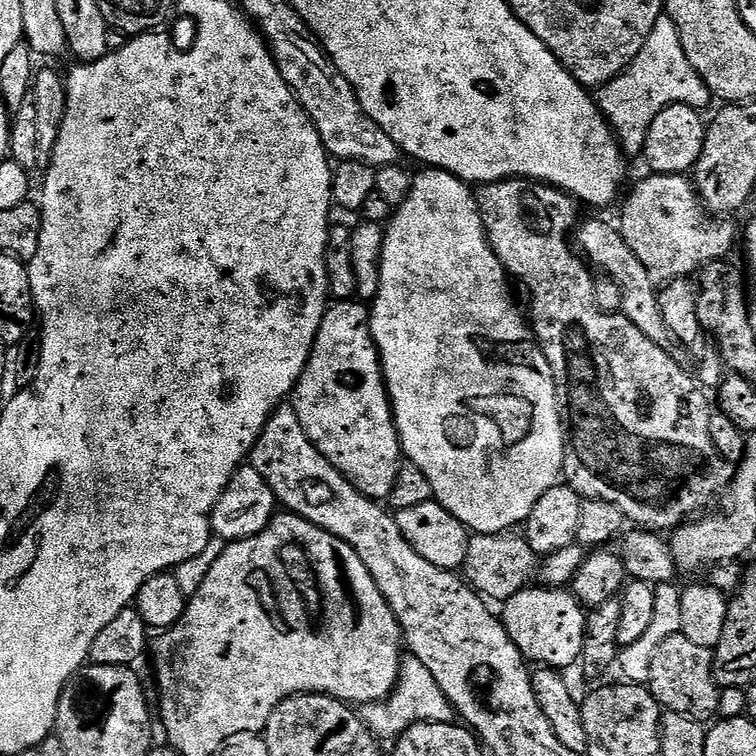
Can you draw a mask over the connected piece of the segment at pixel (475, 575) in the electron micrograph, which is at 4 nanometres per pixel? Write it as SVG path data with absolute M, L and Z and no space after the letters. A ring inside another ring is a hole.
M512 530L496 534L475 533L469 537L464 574L470 586L482 594L483 597L491 601L497 600L497 602L503 602L531 583L530 578L532 576L534 578L537 575L539 565L539 556L536 555L528 540L521 533Z

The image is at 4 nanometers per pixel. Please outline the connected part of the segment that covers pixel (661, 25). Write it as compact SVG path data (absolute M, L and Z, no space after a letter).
M667 14L654 22L654 30L650 38L646 38L646 46L630 62L630 66L618 78L614 78L598 92L600 113L608 119L608 124L615 132L625 157L639 157L644 150L647 131L651 123L662 110L672 104L685 104L697 110L704 110L710 101L710 93L706 82L690 66L690 58L686 58L686 50L682 50L682 38L678 38L678 26Z

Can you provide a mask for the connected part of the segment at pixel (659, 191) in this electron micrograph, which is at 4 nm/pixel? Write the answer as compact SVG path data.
M648 174L629 194L620 212L618 227L626 246L634 250L638 262L646 266L653 280L683 280L699 273L713 260L725 259L736 240L734 225L707 224L704 216L706 209L700 202L700 193L687 175Z

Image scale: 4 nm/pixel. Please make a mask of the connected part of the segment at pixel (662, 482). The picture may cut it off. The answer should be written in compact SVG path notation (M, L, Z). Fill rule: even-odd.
M513 178L483 185L476 192L476 201L480 207L480 217L484 223L484 232L488 235L488 243L496 252L496 257L502 262L504 271L513 281L521 280L524 283L525 290L528 291L529 298L532 299L532 312L530 311L532 333L535 334L536 340L540 343L540 348L550 362L550 370L556 383L556 397L560 399L563 411L566 413L567 452L564 456L563 479L582 498L614 502L614 506L618 506L618 510L622 510L625 521L632 523L633 520L636 523L633 525L644 530L664 530L660 528L675 530L689 518L711 509L708 507L715 502L716 496L723 497L727 493L728 485L732 483L734 475L733 465L726 463L716 453L714 441L710 438L710 418L714 411L713 405L708 405L708 400L704 397L706 395L705 389L698 383L697 377L693 373L691 376L675 360L677 357L673 353L667 352L665 348L659 348L654 342L650 342L650 338L646 338L646 334L642 334L642 330L638 330L638 326L634 326L634 322L630 322L628 316L620 312L604 312L598 308L595 301L593 273L590 271L589 265L578 255L577 249L570 239L581 219L580 211L582 208L576 197L569 196L561 188L554 188L551 184ZM663 504L664 512L656 512L656 508L662 507Z

